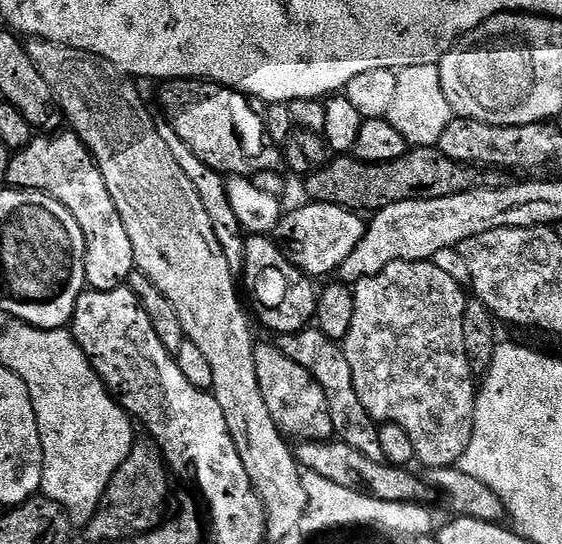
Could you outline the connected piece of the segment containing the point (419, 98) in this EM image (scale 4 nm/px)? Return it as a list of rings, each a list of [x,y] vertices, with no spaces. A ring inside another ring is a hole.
[[[431,63],[401,67],[396,72],[396,80],[398,86],[387,115],[390,125],[394,125],[394,129],[406,140],[409,148],[436,147],[442,133],[446,133],[446,125],[450,125],[454,118],[450,101],[446,101],[446,93],[442,93],[439,66]]]

